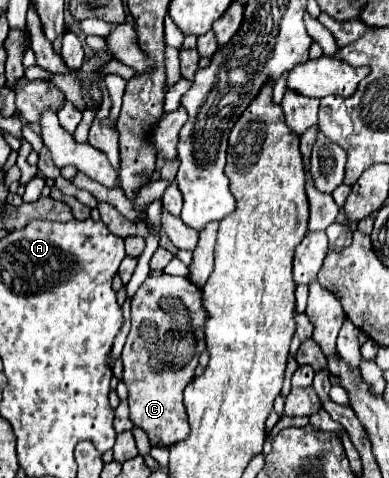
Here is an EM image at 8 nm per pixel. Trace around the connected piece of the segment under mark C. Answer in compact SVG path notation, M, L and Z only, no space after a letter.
M149 276L131 300L131 332L127 336L121 360L123 360L123 382L129 388L129 410L131 422L145 430L151 446L171 446L183 440L189 432L189 422L183 406L183 390L193 380L199 354L205 350L203 340L205 312L201 308L201 290L187 278L181 276Z

